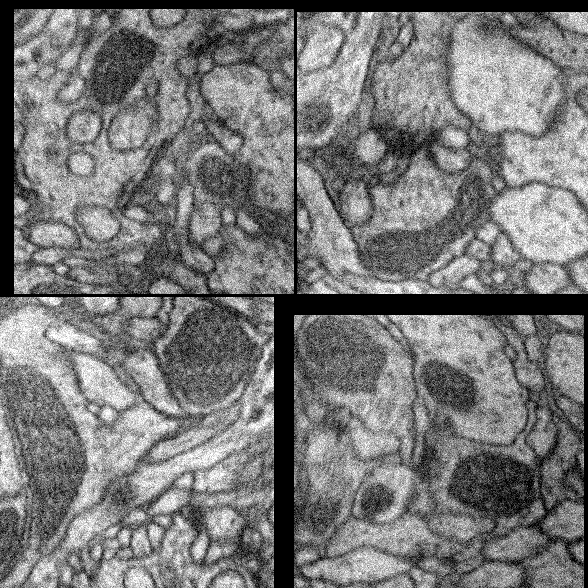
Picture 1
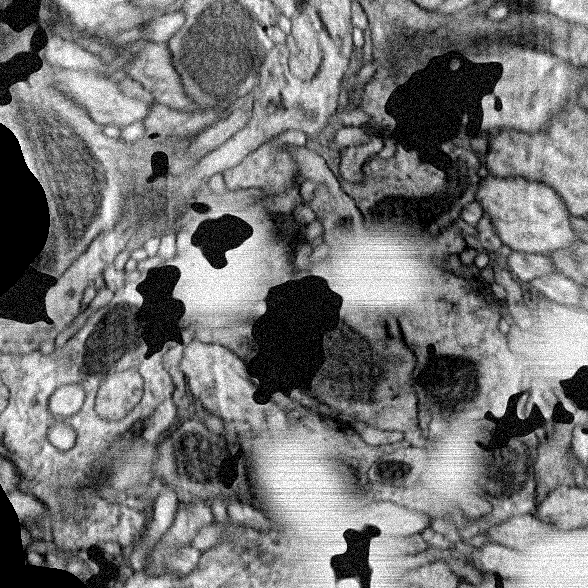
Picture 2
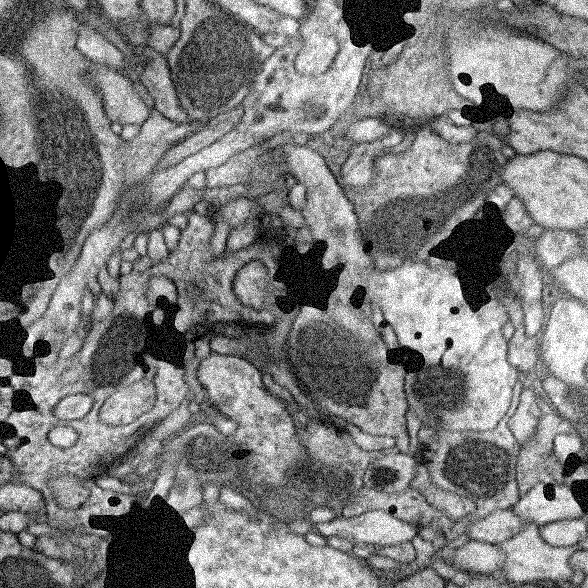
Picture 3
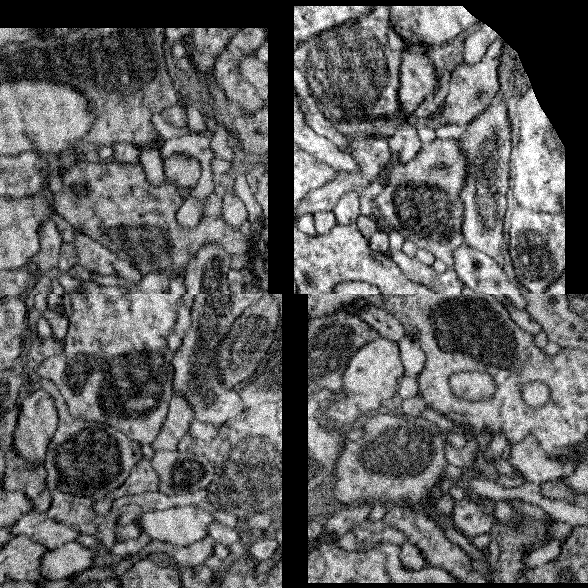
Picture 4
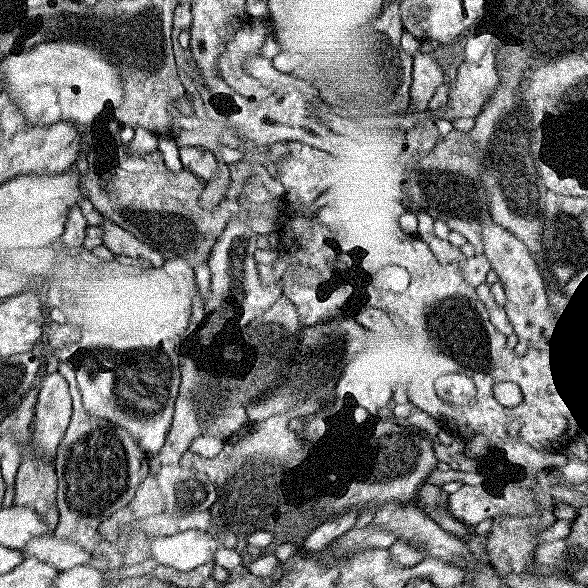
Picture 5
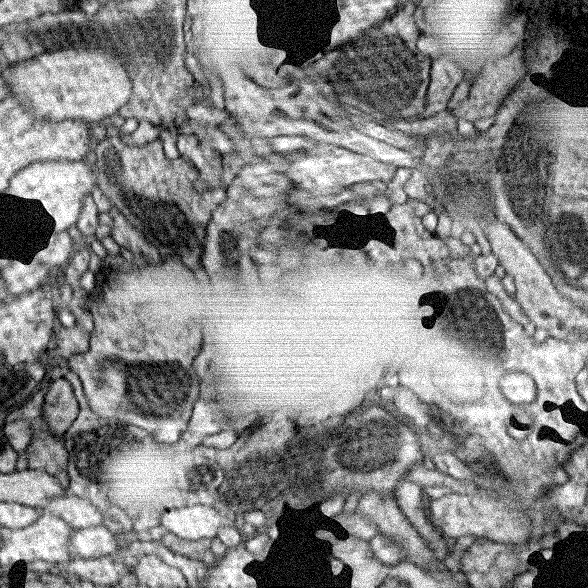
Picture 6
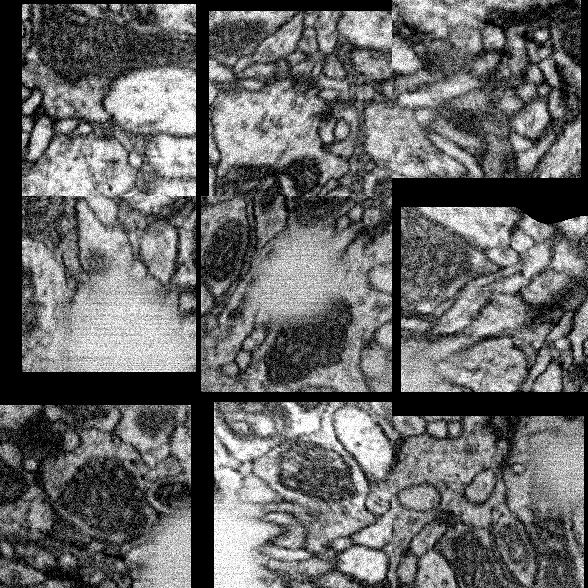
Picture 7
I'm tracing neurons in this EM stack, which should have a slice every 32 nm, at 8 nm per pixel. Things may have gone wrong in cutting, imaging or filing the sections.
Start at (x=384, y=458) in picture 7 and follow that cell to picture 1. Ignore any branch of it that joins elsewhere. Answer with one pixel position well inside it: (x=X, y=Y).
(x=542, y=439)

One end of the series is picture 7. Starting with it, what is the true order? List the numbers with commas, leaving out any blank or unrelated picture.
7, 4, 5, 6, 2, 3, 1

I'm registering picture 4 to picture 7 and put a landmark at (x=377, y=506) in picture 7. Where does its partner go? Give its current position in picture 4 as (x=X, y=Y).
(x=41, y=504)

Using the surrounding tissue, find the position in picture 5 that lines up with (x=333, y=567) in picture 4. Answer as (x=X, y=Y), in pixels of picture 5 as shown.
(x=310, y=586)

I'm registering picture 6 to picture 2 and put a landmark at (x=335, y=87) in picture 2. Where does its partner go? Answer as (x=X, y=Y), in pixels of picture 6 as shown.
(x=224, y=85)

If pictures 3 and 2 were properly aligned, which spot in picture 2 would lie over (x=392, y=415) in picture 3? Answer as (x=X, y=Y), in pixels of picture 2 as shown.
(x=401, y=409)

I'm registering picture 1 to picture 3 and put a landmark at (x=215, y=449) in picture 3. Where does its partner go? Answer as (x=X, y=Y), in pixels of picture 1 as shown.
(x=224, y=170)

